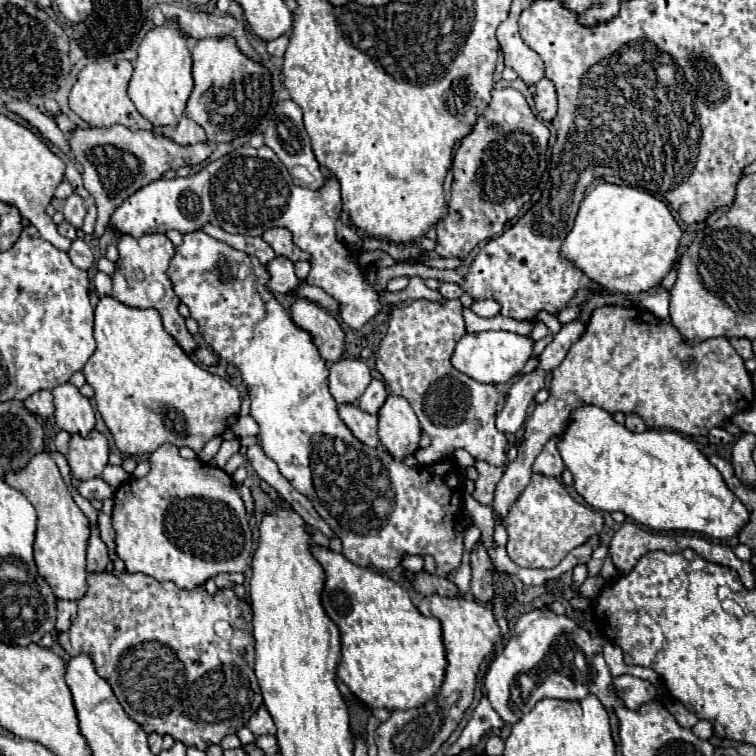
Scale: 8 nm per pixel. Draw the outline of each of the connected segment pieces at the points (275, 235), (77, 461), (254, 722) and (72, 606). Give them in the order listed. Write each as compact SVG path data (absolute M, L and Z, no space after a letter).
M286 228L266 230L262 238L270 244L270 248L272 248L278 256L286 256L286 258L290 258L292 262L310 260L310 256L308 256L306 252L302 252L302 250L292 242L292 234L290 234Z
M92 430L88 436L71 436L68 450L68 464L74 480L86 482L102 474L108 464L108 440Z
M260 706L260 708L250 716L248 728L252 730L252 734L254 734L256 738L258 738L258 736L266 736L266 734L276 734L276 726L274 726L272 716L268 714L266 706Z
M58 600L56 602L58 606L58 620L56 620L56 630L62 632L62 630L68 630L72 620L76 618L76 602L74 600Z

